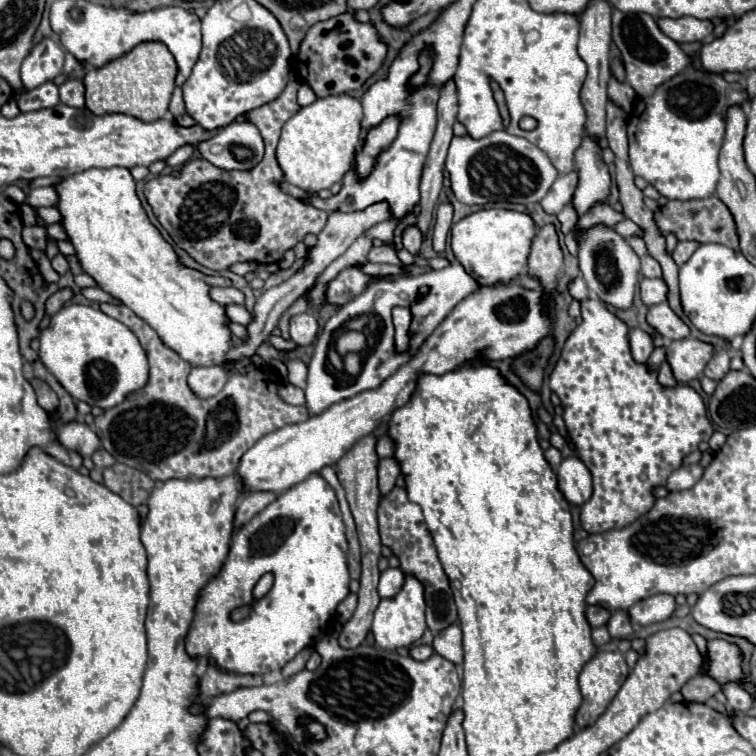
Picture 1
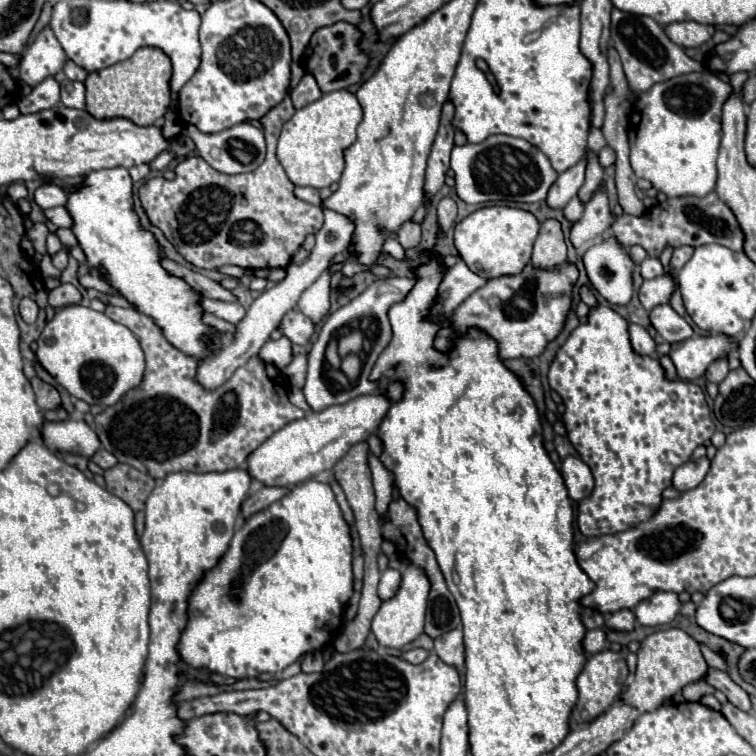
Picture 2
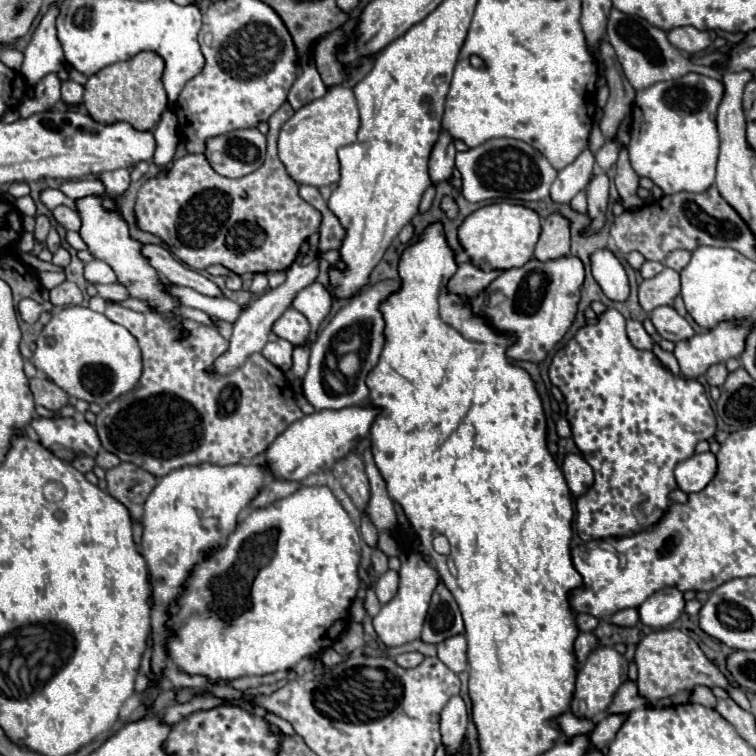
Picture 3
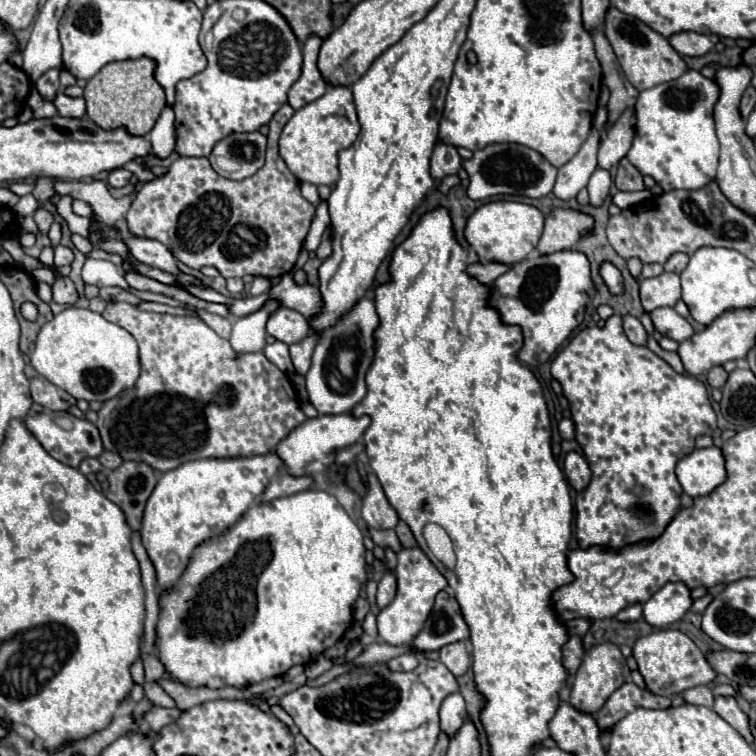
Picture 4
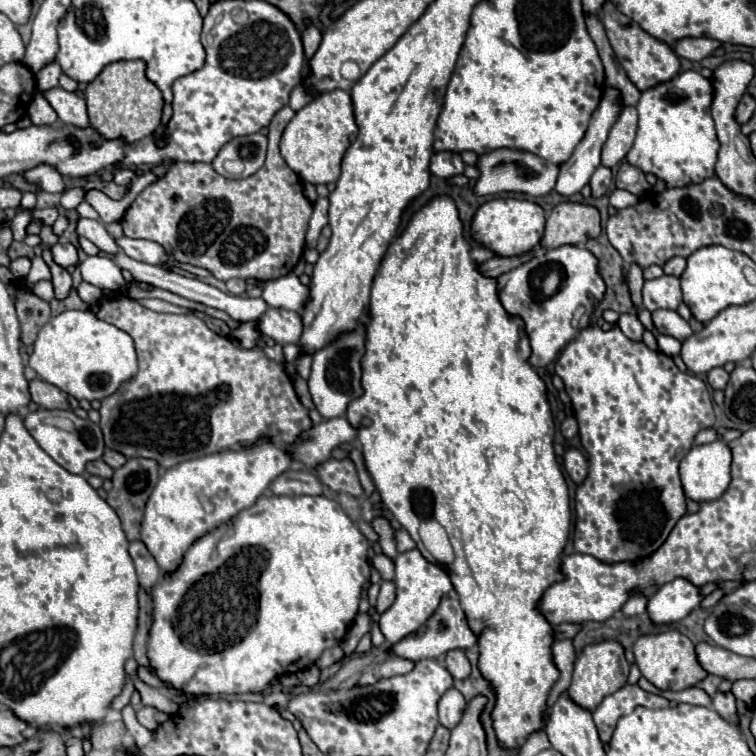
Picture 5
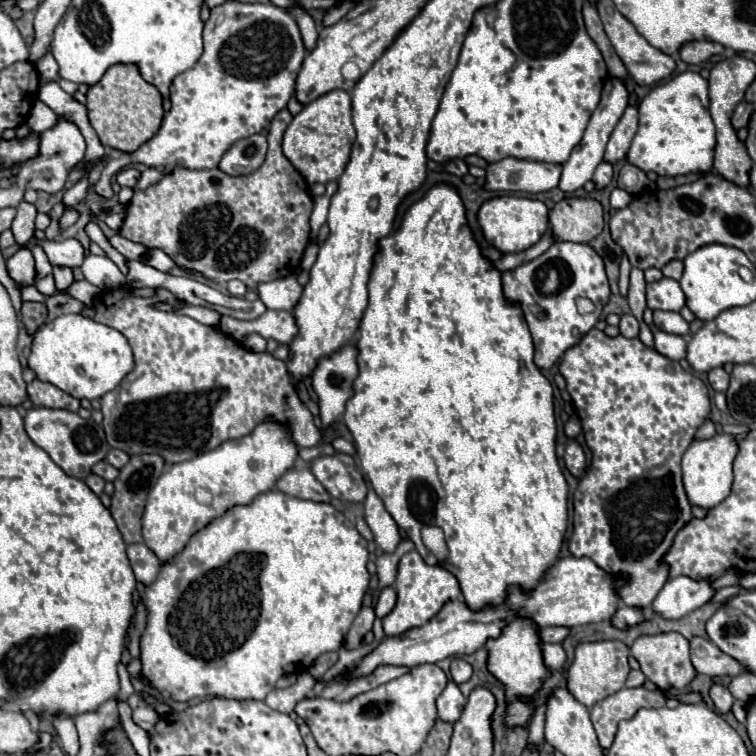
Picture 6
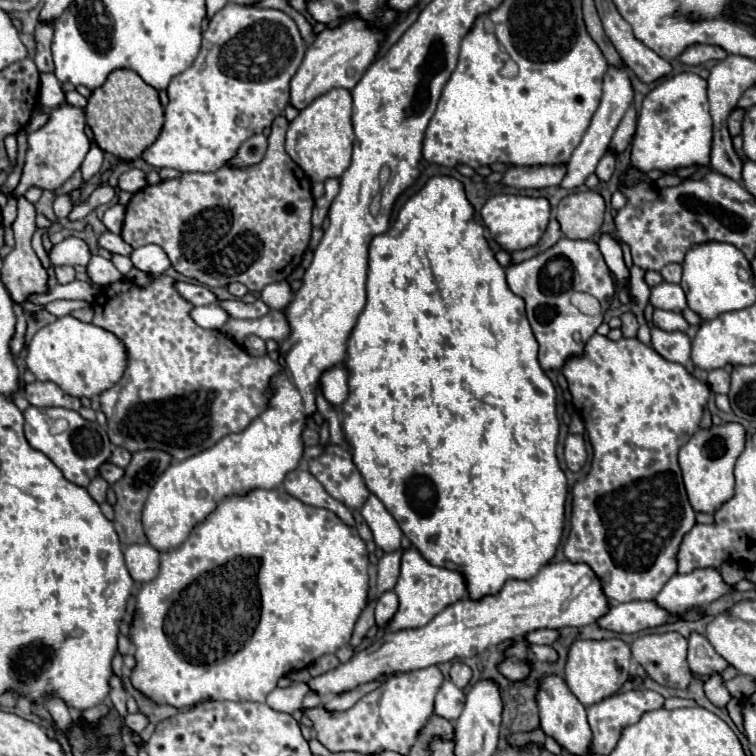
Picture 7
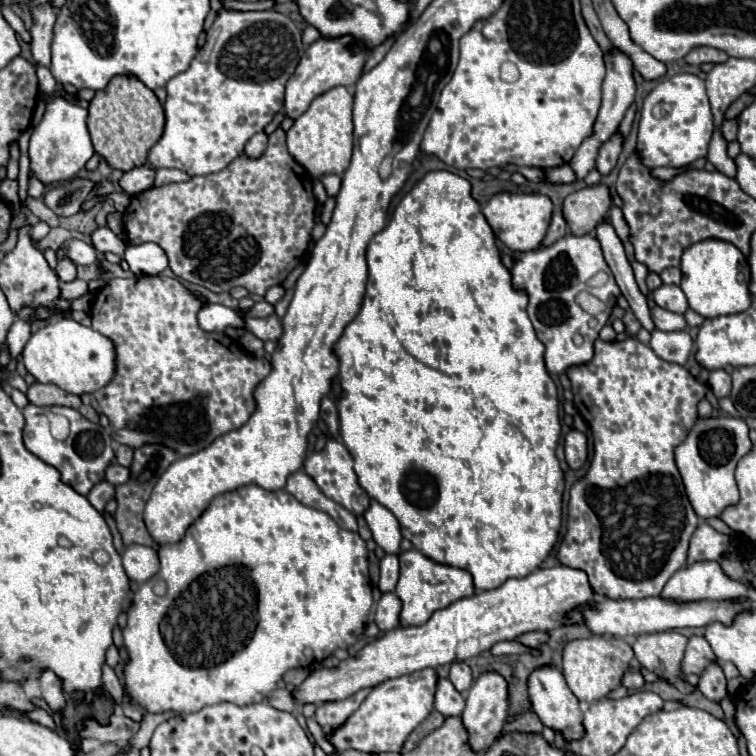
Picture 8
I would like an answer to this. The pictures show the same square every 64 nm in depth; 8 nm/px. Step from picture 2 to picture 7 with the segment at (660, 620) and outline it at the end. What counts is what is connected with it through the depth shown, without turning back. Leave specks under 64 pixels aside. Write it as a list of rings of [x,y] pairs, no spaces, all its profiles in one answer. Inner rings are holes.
[[[696,568],[690,574],[674,574],[656,596],[656,604],[674,614],[684,614],[732,592],[734,586],[726,584],[716,568]]]

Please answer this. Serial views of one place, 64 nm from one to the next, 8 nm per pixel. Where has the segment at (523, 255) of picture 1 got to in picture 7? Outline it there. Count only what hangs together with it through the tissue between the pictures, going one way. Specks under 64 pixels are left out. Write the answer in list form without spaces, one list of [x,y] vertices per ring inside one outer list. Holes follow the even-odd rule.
[[[496,194],[486,200],[480,210],[484,226],[492,234],[492,238],[508,252],[526,250],[536,246],[540,236],[546,232],[550,220],[550,202],[546,198],[532,198],[532,196],[516,196],[516,194]]]

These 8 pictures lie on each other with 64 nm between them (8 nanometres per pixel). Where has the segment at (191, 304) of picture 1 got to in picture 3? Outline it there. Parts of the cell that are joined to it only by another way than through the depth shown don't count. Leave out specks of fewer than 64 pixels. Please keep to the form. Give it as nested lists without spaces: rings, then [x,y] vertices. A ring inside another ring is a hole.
[[[122,168],[122,170],[114,170],[114,172],[102,172],[100,180],[104,182],[108,196],[116,196],[116,194],[122,194],[128,188],[130,170]],[[86,196],[82,200],[76,200],[78,204],[78,212],[82,218],[82,228],[80,228],[80,236],[82,240],[88,244],[88,250],[98,258],[104,260],[112,266],[112,270],[118,276],[118,282],[124,284],[130,292],[132,298],[140,298],[140,300],[148,300],[162,316],[166,318],[174,318],[174,314],[170,312],[174,306],[178,306],[180,302],[172,296],[168,296],[164,292],[164,288],[158,284],[158,274],[156,270],[148,264],[148,260],[140,254],[140,242],[132,240],[128,236],[128,224],[120,218],[120,216],[110,216],[110,212],[106,212],[100,206],[100,198],[96,196]]]

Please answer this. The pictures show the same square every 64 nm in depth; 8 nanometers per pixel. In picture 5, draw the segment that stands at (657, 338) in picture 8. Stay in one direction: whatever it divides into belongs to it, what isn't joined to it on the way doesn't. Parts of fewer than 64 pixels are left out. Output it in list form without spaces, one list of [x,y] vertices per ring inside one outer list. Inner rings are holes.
[[[660,334],[656,336],[658,340],[658,350],[666,356],[678,356],[680,354],[680,348],[682,348],[682,342],[676,340],[674,336],[666,336],[666,334]]]

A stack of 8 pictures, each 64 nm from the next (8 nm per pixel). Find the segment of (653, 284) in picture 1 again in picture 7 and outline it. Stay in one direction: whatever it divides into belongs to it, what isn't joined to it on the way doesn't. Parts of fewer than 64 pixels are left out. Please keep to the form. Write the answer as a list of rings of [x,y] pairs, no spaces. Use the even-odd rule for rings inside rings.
[[[660,282],[658,286],[652,288],[650,302],[654,308],[662,308],[670,312],[682,312],[688,306],[684,290],[678,284],[668,284],[668,282]]]

